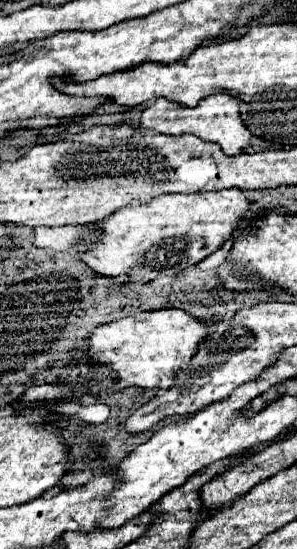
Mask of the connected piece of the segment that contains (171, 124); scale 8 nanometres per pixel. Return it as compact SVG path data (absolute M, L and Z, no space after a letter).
M218 93L218 95L210 95L206 97L198 107L190 109L190 107L172 107L172 109L156 109L156 107L148 107L142 111L140 117L140 127L142 129L154 129L158 133L166 133L166 135L184 135L184 133L194 133L198 135L202 141L210 141L210 143L218 143L226 155L236 155L242 153L248 143L252 133L244 127L242 119L240 119L240 101Z

